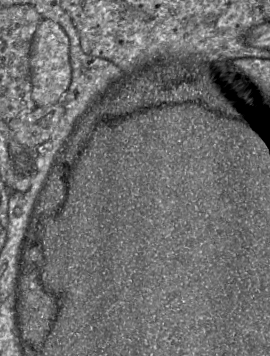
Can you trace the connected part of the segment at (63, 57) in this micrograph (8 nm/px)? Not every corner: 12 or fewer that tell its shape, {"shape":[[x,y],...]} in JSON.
{"shape":[[41,20],[29,58],[37,106],[60,102],[71,83],[69,38]]}

